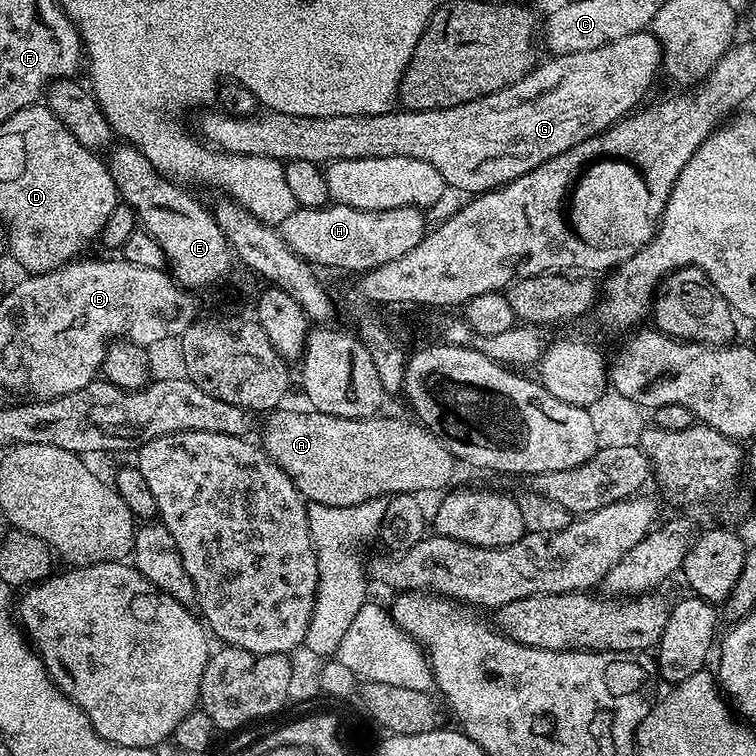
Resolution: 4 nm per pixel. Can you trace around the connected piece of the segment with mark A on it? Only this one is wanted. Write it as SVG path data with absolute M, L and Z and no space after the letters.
M276 410L267 417L268 425L264 428L264 441L262 447L270 457L279 466L284 473L292 477L294 486L300 491L300 495L305 501L321 503L322 506L330 507L348 507L354 506L356 503L366 502L368 499L376 499L379 496L387 496L389 498L397 494L421 494L420 492L436 492L439 488L447 489L448 483L452 480L452 475L456 472L458 461L456 457L450 454L450 450L446 450L444 443L438 439L433 432L429 432L423 424L408 420L391 420L385 414L377 414L367 420L351 420L350 418L342 418L341 416L331 416L325 412L315 410L307 410L308 412L284 412L285 410Z

